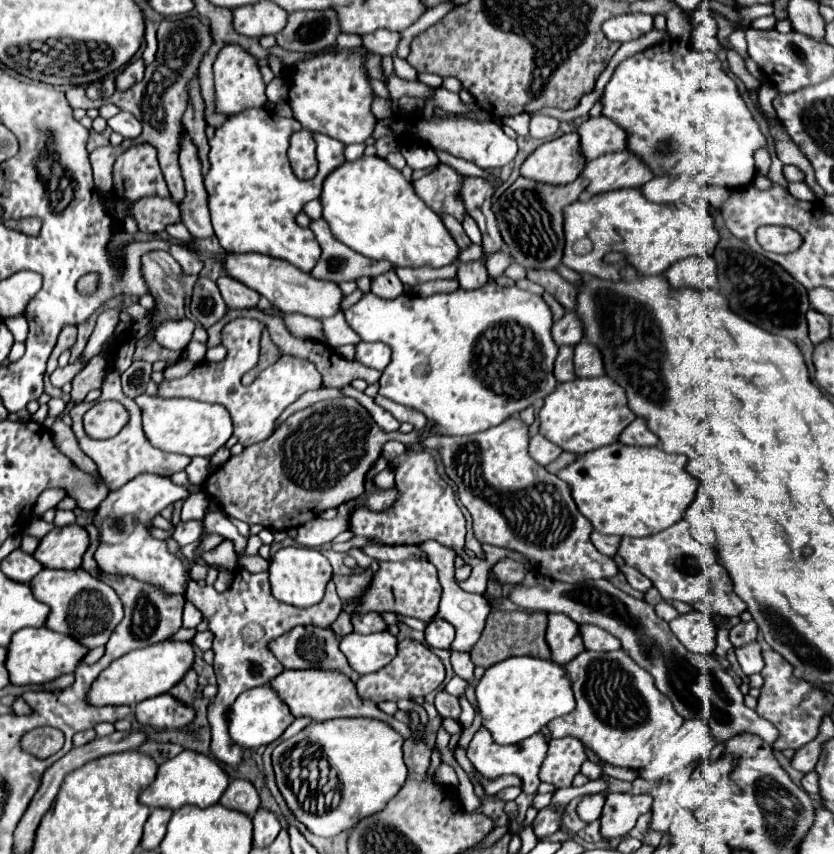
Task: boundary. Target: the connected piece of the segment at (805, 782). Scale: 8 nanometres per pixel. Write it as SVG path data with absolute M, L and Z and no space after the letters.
M816 772L804 774L804 778L800 780L800 786L802 786L804 792L808 792L810 796L816 796L816 794L818 794L818 776L816 776Z

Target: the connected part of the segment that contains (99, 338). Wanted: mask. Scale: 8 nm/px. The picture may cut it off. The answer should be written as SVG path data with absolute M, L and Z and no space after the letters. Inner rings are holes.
M118 308L104 310L104 312L98 316L96 328L94 328L94 332L92 332L92 336L90 336L90 340L88 340L86 348L84 348L84 352L82 352L82 356L84 356L84 358L82 358L84 366L88 364L88 360L90 360L92 356L96 356L96 354L102 352L102 344L104 344L104 342L112 340L114 328L116 328L116 324L118 324L118 320L120 320L118 316L120 316L120 310L118 310Z

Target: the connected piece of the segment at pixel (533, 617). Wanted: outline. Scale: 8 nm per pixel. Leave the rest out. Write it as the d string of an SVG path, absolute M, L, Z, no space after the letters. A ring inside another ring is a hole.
M514 610L514 612L490 612L486 620L486 628L482 632L482 638L470 652L472 662L482 668L490 668L506 658L512 656L534 656L548 660L550 658L550 648L544 640L546 632L546 614L544 612L524 612L524 610Z

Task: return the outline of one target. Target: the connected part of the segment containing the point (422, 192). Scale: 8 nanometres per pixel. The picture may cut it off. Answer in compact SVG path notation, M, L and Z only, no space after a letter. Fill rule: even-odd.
M438 164L436 170L412 182L412 186L414 186L414 192L428 204L428 208L438 212L440 216L450 214L458 222L464 220L466 208L460 196L462 176L454 168L446 164Z

